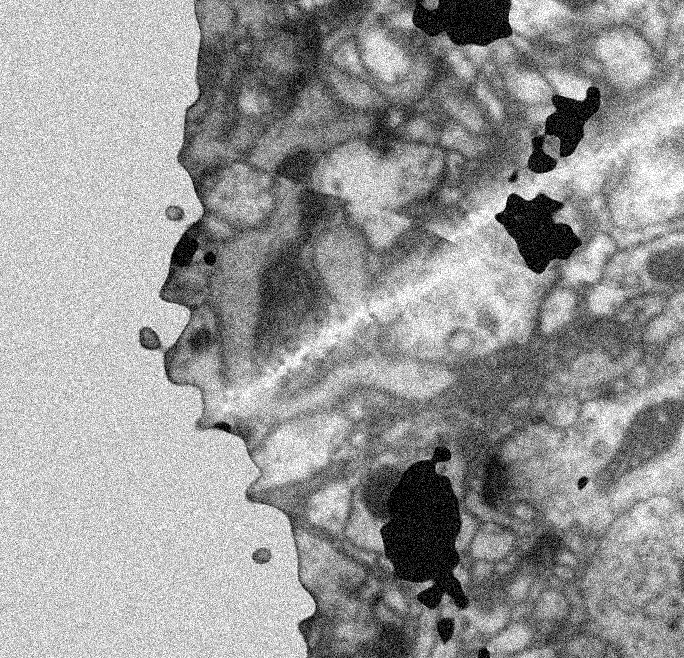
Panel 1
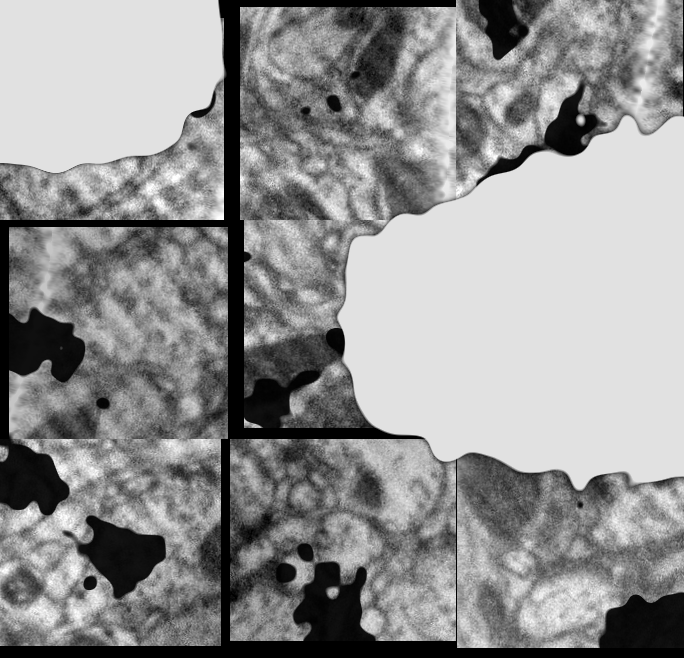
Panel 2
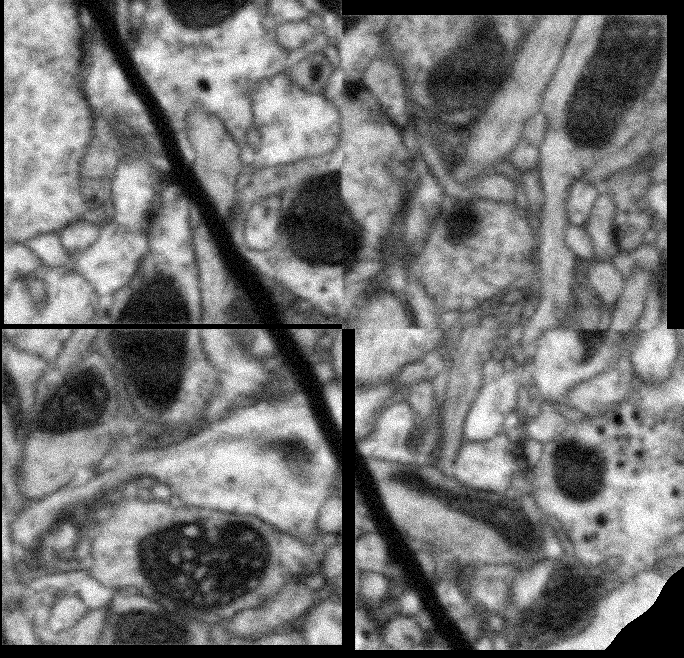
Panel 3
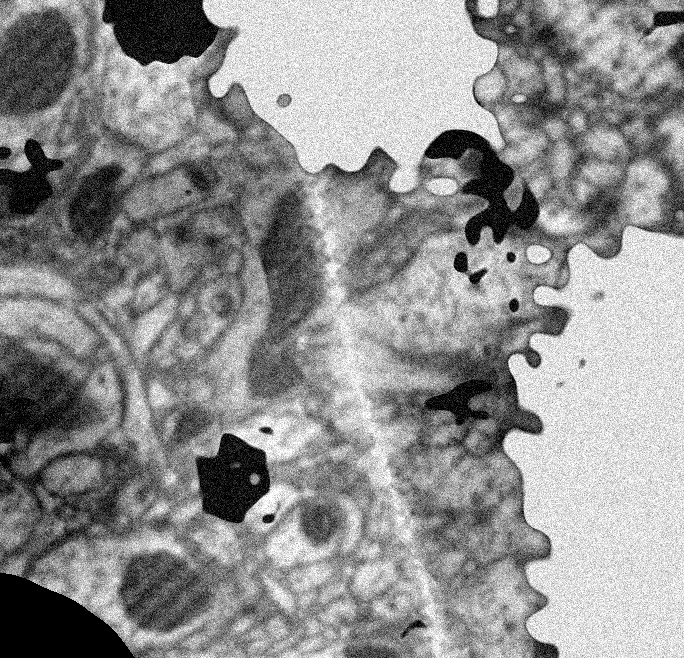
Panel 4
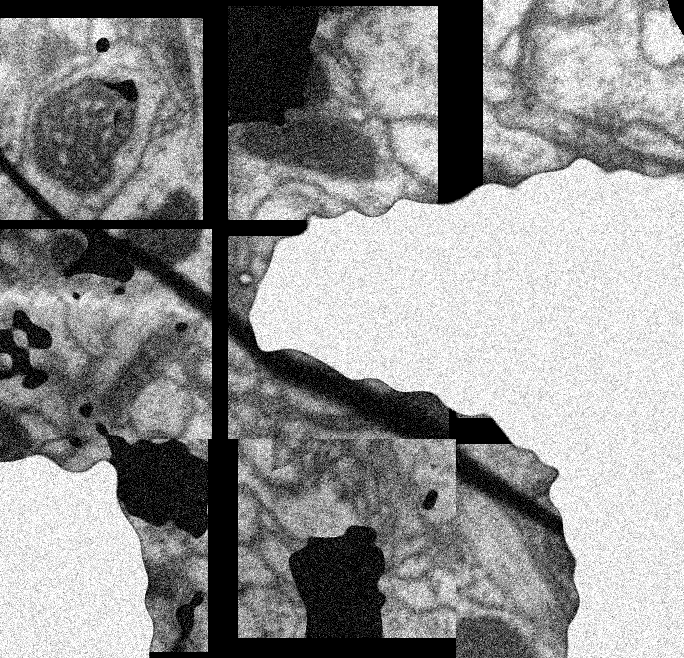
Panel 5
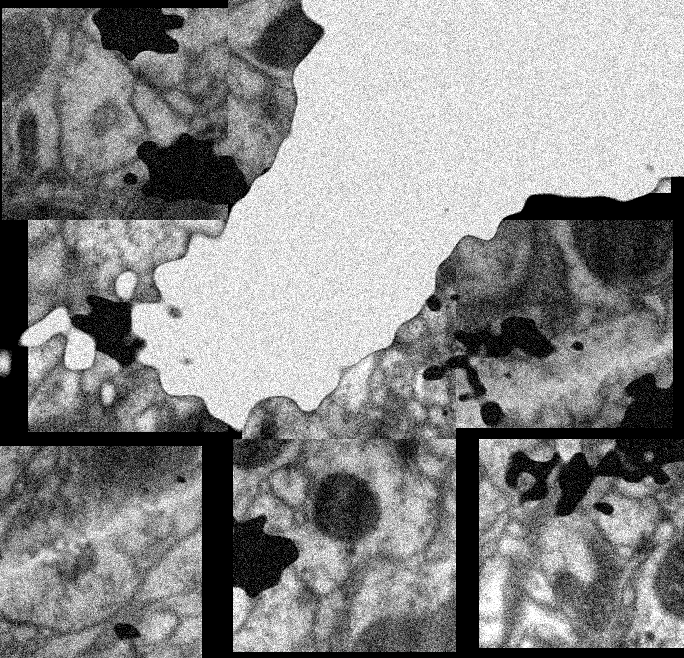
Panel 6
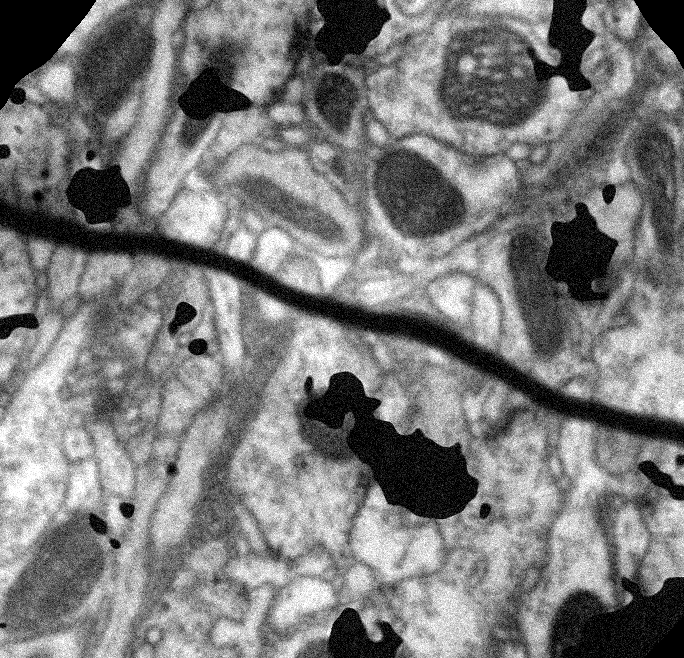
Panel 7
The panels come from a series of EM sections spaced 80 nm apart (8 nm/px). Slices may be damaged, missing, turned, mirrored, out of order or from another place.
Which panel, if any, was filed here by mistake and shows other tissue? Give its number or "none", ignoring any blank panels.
none

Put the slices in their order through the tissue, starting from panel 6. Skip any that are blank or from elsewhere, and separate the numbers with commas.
6, 3, 5, 7, 2, 4, 1

